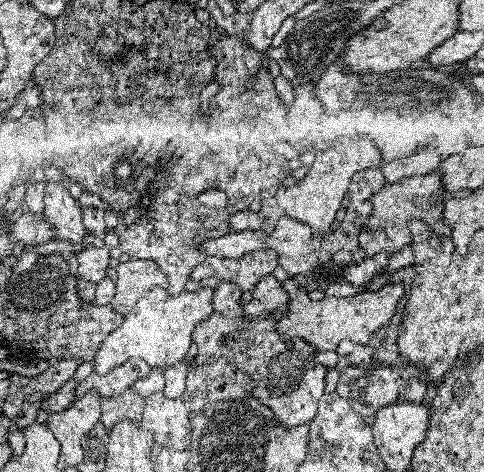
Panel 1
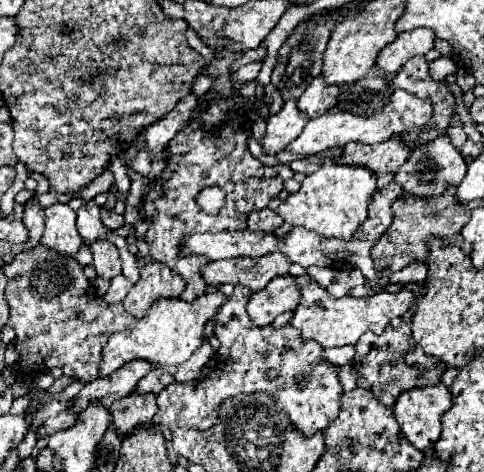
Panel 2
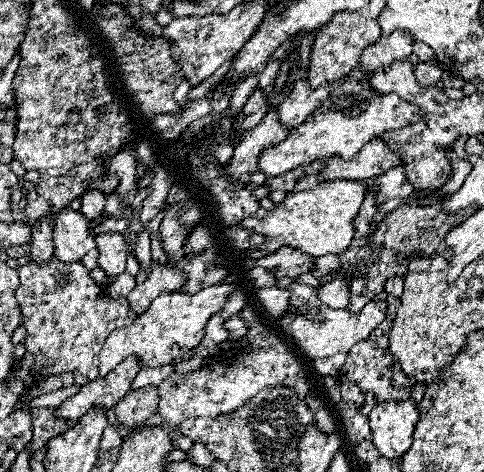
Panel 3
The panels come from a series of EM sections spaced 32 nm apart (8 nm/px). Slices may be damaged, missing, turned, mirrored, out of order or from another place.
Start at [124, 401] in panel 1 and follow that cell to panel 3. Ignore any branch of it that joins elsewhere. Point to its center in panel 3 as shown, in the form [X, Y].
[136, 408]

